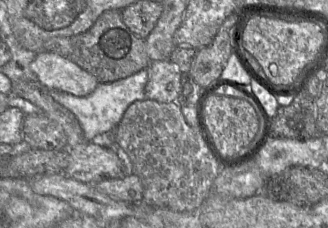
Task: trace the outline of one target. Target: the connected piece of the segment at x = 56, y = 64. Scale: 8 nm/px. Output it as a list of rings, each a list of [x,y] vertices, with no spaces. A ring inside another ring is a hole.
[[[52,51],[36,53],[30,68],[49,90],[74,96],[86,96],[99,84],[94,76],[76,63]]]

